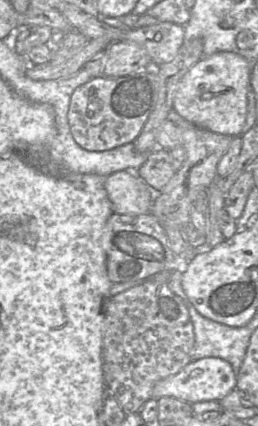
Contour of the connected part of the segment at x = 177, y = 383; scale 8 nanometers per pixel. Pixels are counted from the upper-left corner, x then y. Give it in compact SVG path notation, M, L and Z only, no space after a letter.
M204 357L192 360L176 374L158 382L153 388L152 397L160 399L171 396L190 404L208 400L220 401L235 389L236 385L237 373L228 361L218 357Z

